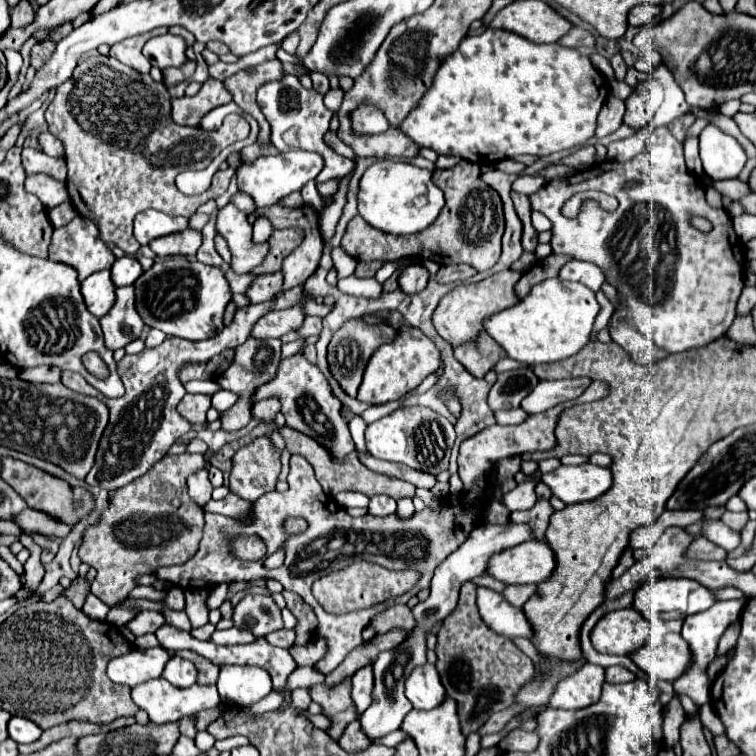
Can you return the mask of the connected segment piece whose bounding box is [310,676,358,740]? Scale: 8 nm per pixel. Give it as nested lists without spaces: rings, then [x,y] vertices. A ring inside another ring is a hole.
[[[350,676],[342,678],[342,682],[328,686],[328,684],[314,684],[310,686],[310,698],[324,708],[324,714],[332,720],[332,728],[328,734],[338,740],[352,720],[358,718],[354,710],[354,700],[350,698]]]

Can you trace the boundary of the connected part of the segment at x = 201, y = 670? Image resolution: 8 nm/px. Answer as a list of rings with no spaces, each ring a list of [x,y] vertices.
[[[178,650],[176,652],[180,658],[188,658],[190,662],[196,664],[198,668],[198,684],[214,684],[218,680],[218,672],[220,668],[216,664],[212,664],[208,658],[202,658],[200,654],[194,654],[192,650]]]

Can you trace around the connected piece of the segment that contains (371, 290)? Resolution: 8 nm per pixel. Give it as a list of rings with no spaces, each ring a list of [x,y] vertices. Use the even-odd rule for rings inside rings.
[[[348,276],[348,278],[338,280],[338,290],[354,294],[354,296],[380,296],[382,294],[382,286],[374,278],[362,280],[356,276]]]

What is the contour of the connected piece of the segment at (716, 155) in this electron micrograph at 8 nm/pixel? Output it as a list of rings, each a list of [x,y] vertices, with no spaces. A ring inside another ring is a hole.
[[[712,124],[700,134],[700,158],[706,176],[712,180],[738,178],[746,164],[746,152],[740,142]]]

